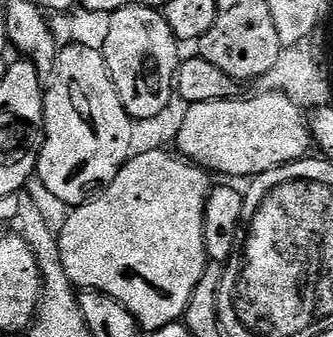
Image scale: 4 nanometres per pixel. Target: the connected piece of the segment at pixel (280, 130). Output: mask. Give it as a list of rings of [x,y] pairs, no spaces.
[[[265,91],[259,96],[250,96],[247,100],[227,98],[189,105],[182,116],[182,125],[178,128],[177,155],[185,156],[191,164],[197,164],[211,174],[219,172],[222,178],[234,178],[230,176],[253,178],[268,170],[292,164],[295,160],[307,159],[309,152],[306,151],[312,148],[312,141],[303,109],[298,108],[295,102],[290,102],[282,92]]]

